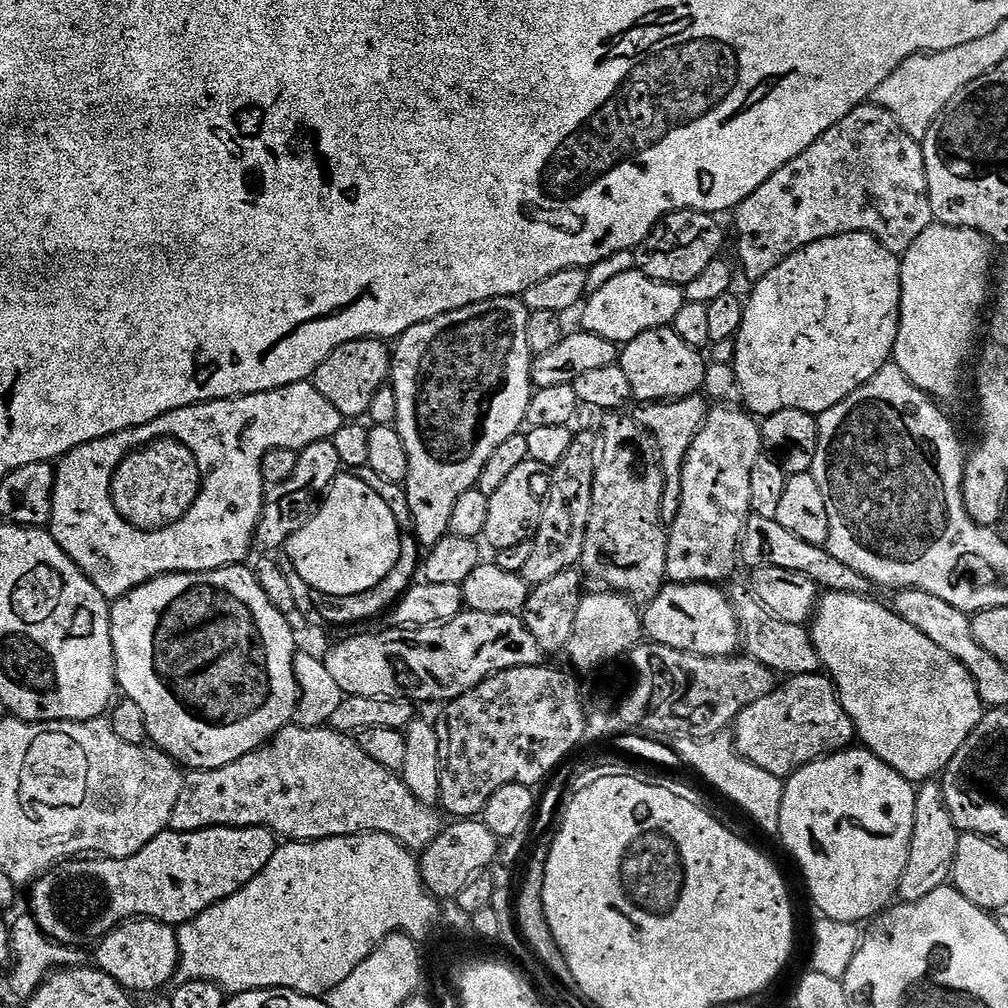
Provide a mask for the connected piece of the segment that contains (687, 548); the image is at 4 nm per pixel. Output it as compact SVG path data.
M716 406L709 411L703 428L686 454L682 468L682 506L668 528L666 577L671 583L719 585L720 580L728 580L735 574L740 540L744 537L748 517L753 515L750 506L750 473L761 454L760 426L747 411L736 406Z

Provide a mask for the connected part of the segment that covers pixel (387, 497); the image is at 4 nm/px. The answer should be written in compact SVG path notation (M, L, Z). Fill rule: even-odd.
M367 467L355 469L354 474L359 480L366 482L366 486L370 486L370 490L374 490L374 494L378 494L386 502L386 506L390 506L400 531L400 553L398 554L398 562L394 562L394 570L390 570L390 574L386 574L386 578L382 578L382 582L378 582L378 586L374 586L369 592L350 594L349 596L326 596L319 601L324 624L328 626L333 624L336 628L344 628L347 624L364 624L367 620L382 615L387 608L388 611L395 609L400 599L412 587L422 568L422 549L420 539L417 538L414 530L414 514L410 514L407 491L401 485L391 484L378 478L378 474L374 474L374 470Z

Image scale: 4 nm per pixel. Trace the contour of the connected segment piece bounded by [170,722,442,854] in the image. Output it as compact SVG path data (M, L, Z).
M293 722L277 732L264 747L226 766L189 771L182 782L182 794L178 794L174 814L170 814L170 828L173 832L197 832L203 828L268 828L288 842L373 832L390 834L403 848L419 854L442 831L439 815L435 807L418 802L397 773L386 766L378 766L378 762L362 750L359 739L337 732L331 726L300 728Z

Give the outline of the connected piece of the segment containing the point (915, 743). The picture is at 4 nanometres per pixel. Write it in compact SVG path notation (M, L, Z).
M825 591L818 601L818 611L810 624L812 641L818 650L827 675L836 685L836 692L840 696L846 714L850 714L852 725L856 727L859 743L869 752L873 752L879 760L886 762L894 770L898 770L898 774L902 774L906 779L913 782L931 781L943 773L954 758L954 754L958 754L958 750L966 742L966 738L970 738L970 734L976 729L981 718L984 717L986 705L981 700L976 689L976 683L972 681L972 676L968 673L964 664L955 660L950 654L946 654L946 650L942 650L942 646L930 642L930 638L926 638L926 634L914 630L914 626L910 626L910 622L903 620L889 605L887 608L886 605L879 604L876 600L868 599L872 598L854 592Z

